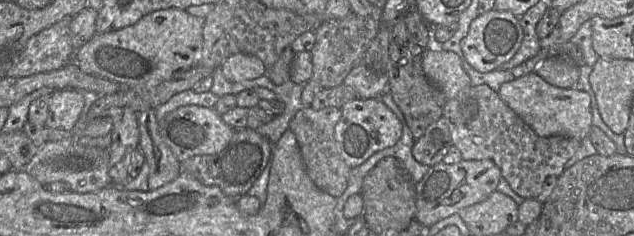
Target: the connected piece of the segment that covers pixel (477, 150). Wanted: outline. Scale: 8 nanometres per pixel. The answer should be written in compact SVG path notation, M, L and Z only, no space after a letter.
M488 85L470 86L459 92L454 98L447 99L442 107L443 117L448 120L452 144L462 155L463 160L492 160L501 170L512 190L524 199L535 199L542 191L548 177L559 177L564 165L579 149L581 141L565 137L539 137L534 131L493 91Z

